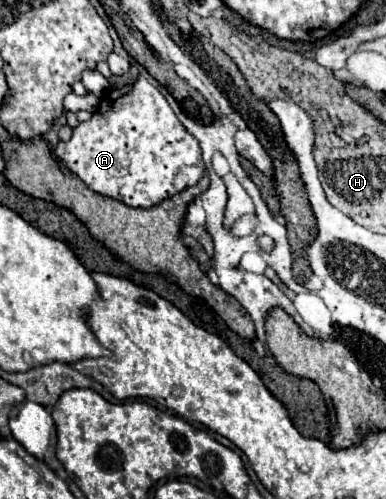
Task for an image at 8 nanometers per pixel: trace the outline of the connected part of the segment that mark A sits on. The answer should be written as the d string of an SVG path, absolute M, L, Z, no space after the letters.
M140 76L136 82L122 88L114 88L106 96L108 98L100 100L94 116L74 128L70 142L60 142L56 146L56 156L70 172L74 172L90 190L120 200L132 208L152 208L162 200L182 192L184 188L198 184L204 174L198 140L188 134L188 130L176 118L170 104L156 86L152 86L146 78Z

